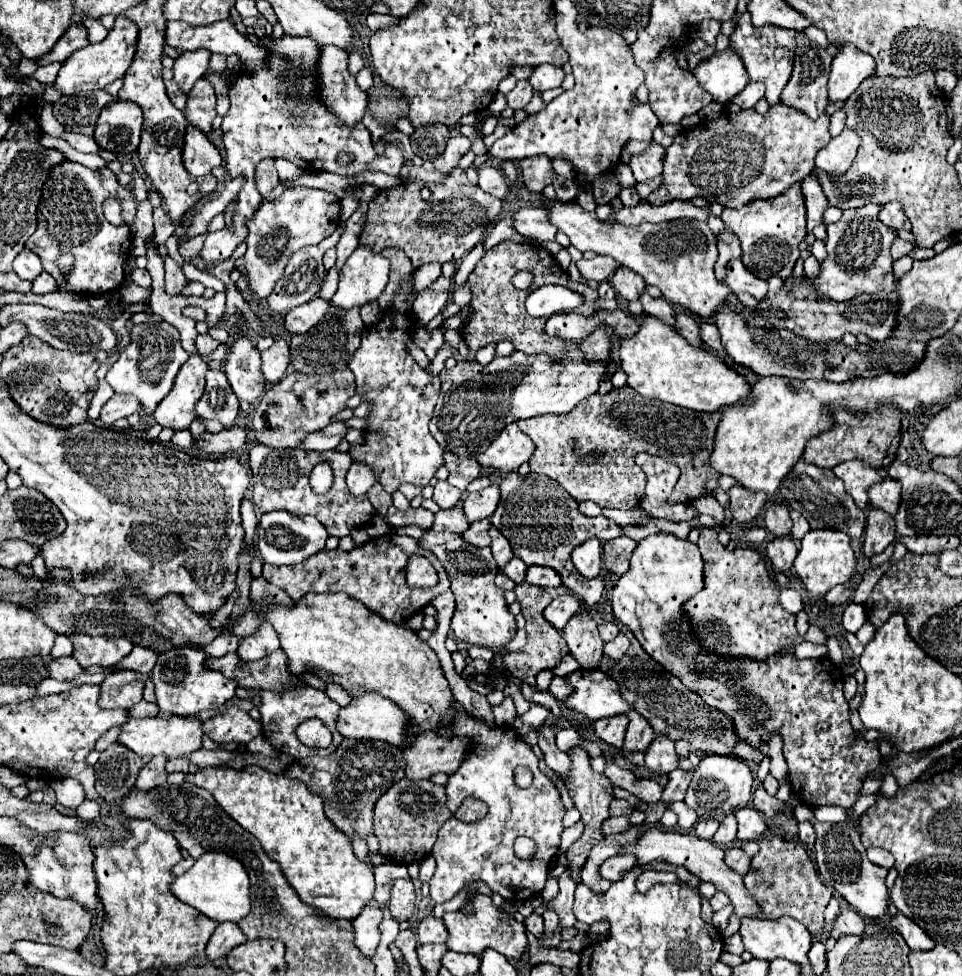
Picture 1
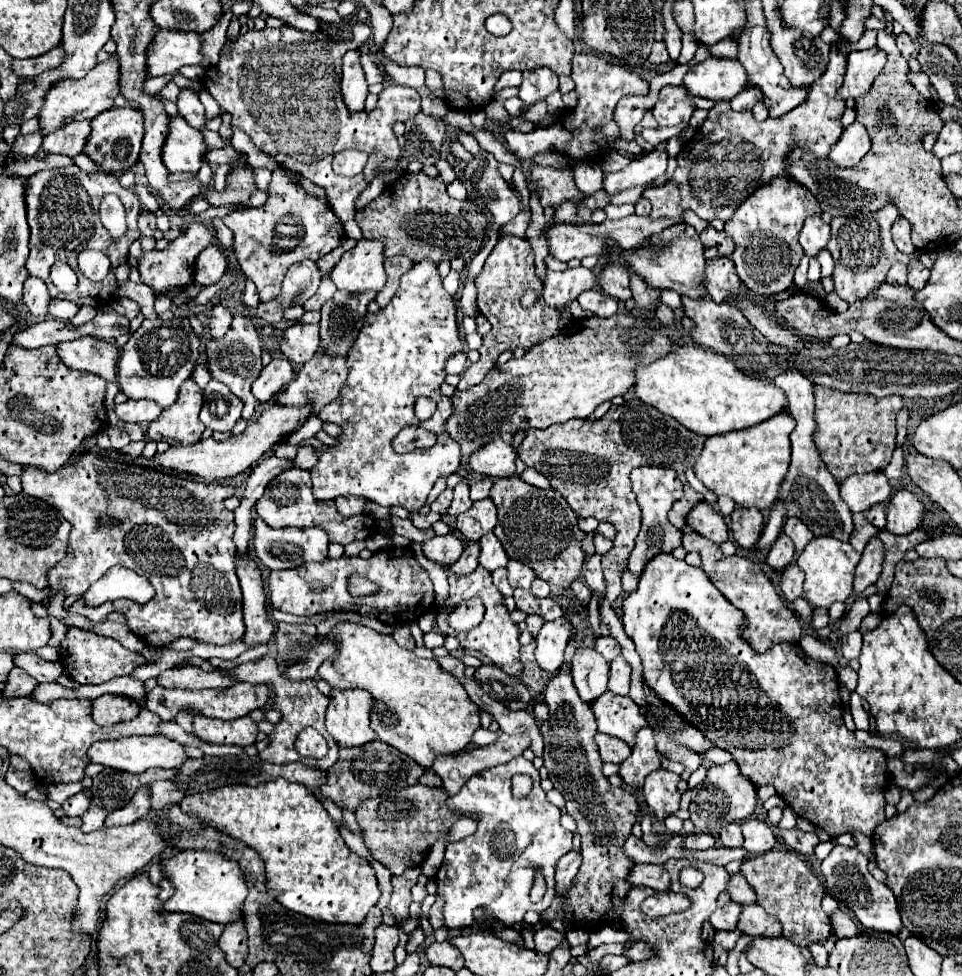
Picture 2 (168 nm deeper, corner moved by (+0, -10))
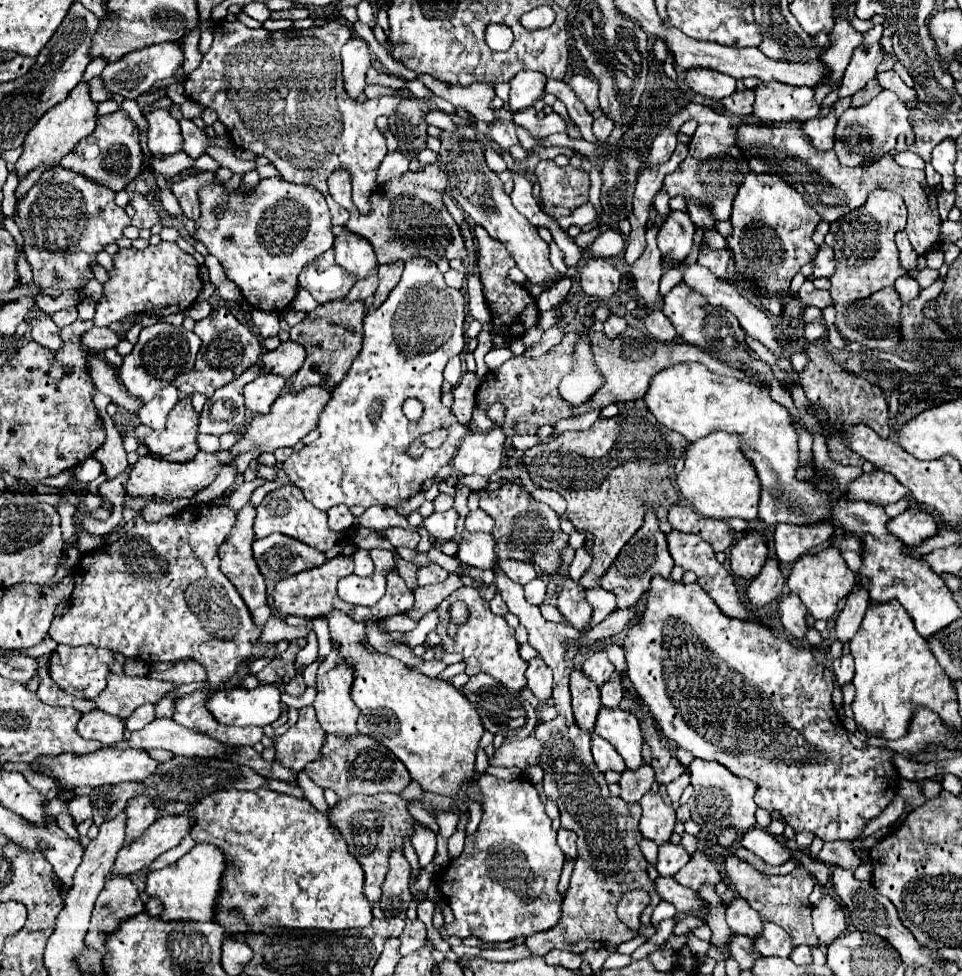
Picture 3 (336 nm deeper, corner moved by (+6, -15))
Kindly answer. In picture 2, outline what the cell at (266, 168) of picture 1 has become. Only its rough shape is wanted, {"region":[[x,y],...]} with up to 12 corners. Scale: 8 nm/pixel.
{"region":[[236,168],[222,192],[206,186],[202,196],[210,206],[248,200],[254,192],[252,170]]}

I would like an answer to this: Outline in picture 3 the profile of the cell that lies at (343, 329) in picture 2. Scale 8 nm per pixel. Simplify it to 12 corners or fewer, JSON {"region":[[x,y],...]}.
{"region":[[376,271],[356,281],[344,301],[364,301],[376,293]]}

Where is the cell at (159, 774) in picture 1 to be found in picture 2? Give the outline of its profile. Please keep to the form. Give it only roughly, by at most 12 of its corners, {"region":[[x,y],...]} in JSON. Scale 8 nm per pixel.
{"region":[[148,786],[106,816],[104,826],[132,824],[150,812]]}

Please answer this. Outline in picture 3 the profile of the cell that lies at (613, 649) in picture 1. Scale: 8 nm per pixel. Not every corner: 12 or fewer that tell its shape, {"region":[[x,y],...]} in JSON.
{"region":[[618,677],[600,687],[602,705],[616,709],[624,691]]}

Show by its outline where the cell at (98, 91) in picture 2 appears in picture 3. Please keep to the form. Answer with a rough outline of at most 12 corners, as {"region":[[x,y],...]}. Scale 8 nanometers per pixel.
{"region":[[82,81],[24,141],[18,177],[58,165],[96,127]]}

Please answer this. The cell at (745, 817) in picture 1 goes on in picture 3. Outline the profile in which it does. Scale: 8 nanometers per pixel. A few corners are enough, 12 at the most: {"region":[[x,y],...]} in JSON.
{"region":[[752,827],[738,845],[770,865],[790,859],[790,851],[766,829]]}

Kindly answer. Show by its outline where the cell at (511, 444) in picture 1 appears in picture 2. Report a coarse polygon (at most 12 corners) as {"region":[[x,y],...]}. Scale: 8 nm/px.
{"region":[[500,434],[468,460],[490,478],[516,474],[512,434]]}

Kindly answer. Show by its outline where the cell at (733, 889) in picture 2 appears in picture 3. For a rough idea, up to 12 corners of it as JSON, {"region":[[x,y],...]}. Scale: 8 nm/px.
{"region":[[742,897],[726,909],[734,933],[754,939],[762,931],[760,915]]}

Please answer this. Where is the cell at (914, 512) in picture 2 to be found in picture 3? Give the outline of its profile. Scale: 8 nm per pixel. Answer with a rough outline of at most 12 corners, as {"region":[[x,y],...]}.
{"region":[[910,507],[888,521],[888,531],[918,545],[938,531],[924,509]]}

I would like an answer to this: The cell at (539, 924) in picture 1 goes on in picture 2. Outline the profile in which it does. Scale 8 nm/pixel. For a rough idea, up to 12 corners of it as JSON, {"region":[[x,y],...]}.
{"region":[[540,928],[534,934],[536,950],[550,954],[566,942],[554,928]]}

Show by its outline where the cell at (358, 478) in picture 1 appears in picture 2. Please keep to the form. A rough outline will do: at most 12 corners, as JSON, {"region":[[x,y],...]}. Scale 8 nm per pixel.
{"region":[[336,498],[336,510],[344,516],[364,512],[364,498]]}

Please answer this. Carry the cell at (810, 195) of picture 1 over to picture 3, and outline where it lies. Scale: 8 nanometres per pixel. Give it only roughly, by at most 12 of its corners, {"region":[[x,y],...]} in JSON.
{"region":[[820,245],[812,259],[814,277],[832,277],[836,269],[834,251]]}

